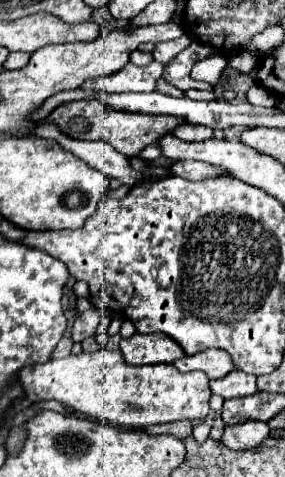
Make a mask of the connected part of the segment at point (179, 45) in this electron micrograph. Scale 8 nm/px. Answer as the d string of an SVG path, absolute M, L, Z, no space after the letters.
M184 36L184 38L176 38L176 40L170 40L170 42L164 42L164 44L156 44L156 48L154 48L154 52L152 52L152 54L154 54L154 60L166 64L166 62L170 62L180 50L184 50L186 46L190 46L190 42L192 42L192 38Z

